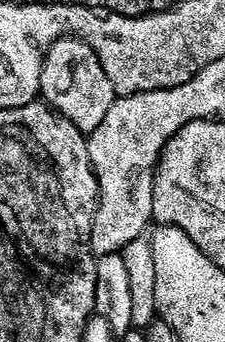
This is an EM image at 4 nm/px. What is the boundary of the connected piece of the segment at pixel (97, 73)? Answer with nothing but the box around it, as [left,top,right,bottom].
[40,37,119,137]

